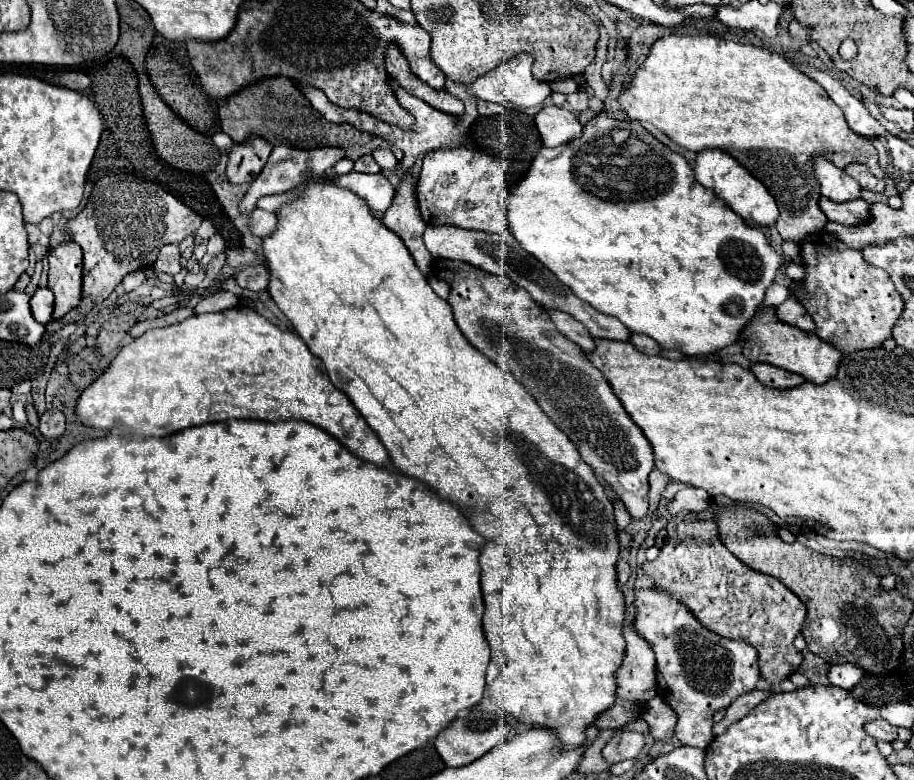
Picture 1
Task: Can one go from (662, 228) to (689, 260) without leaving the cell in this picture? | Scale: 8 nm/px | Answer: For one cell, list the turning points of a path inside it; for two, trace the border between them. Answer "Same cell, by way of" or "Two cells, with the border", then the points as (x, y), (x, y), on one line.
Same cell, by way of (675, 250)

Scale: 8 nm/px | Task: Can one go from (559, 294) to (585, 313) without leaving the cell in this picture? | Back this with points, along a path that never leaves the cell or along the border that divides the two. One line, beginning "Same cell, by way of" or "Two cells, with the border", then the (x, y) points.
Same cell, by way of (569, 305)

